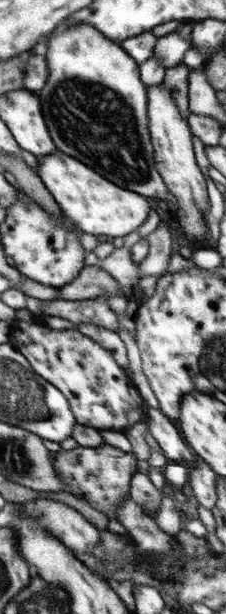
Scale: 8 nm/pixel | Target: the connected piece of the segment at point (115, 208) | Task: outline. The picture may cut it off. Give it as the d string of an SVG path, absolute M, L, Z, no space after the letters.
M51 153L51 155L36 156L36 158L38 161L36 172L45 187L60 205L63 214L77 224L81 233L113 238L124 237L131 231L138 231L137 227L141 227L147 221L149 203L145 196L117 187L115 183L107 181L105 177L101 177L81 161L65 153Z

